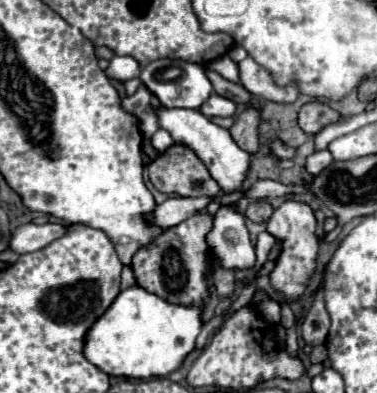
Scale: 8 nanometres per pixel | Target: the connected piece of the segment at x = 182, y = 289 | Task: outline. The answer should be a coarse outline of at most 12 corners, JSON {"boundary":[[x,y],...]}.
{"boundary":[[197,212],[139,248],[137,284],[205,306],[211,214]]}

